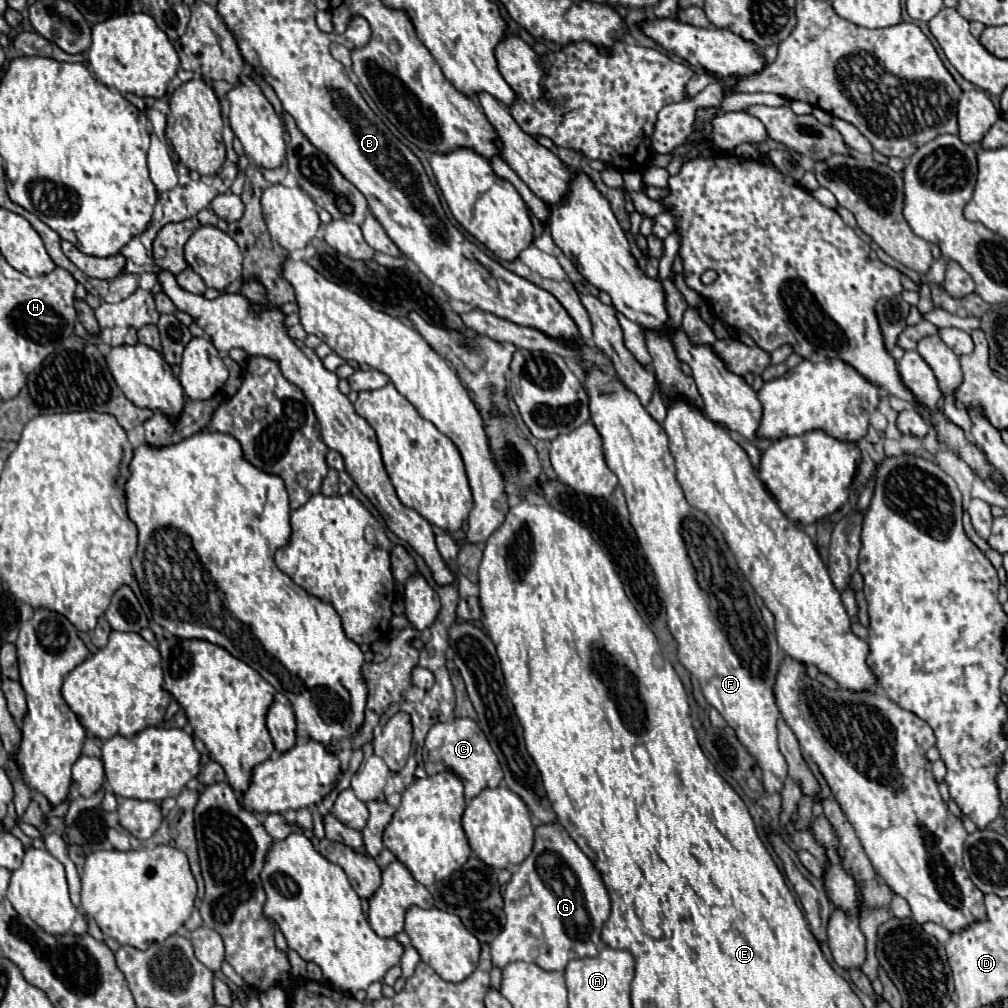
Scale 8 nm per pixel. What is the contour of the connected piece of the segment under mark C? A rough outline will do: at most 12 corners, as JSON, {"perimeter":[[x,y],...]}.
{"perimeter":[[469,717],[425,737],[427,775],[453,771],[471,799],[503,780],[497,755]]}

